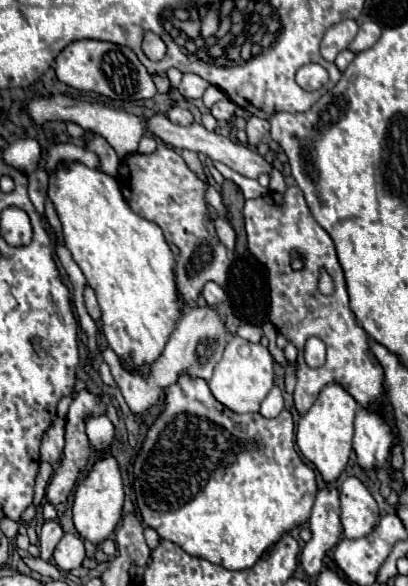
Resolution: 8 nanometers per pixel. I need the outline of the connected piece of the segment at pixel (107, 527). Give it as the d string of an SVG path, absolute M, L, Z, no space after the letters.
M104 451L98 455L86 479L76 487L74 503L72 503L74 527L82 539L98 545L114 533L118 521L122 519L122 507L124 507L124 489L122 489L120 469L118 469L116 459L110 455L110 451Z

